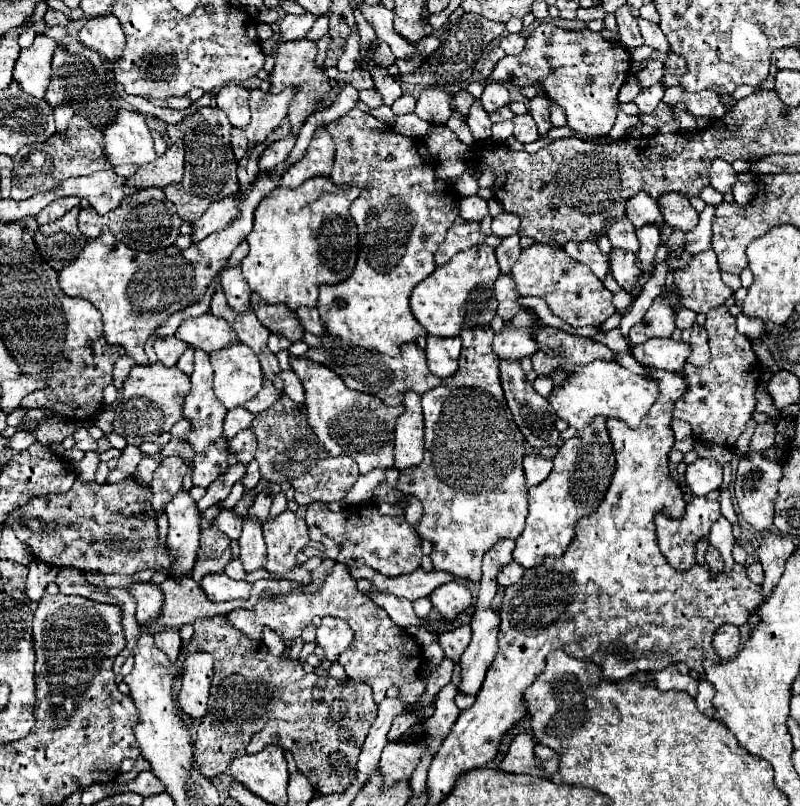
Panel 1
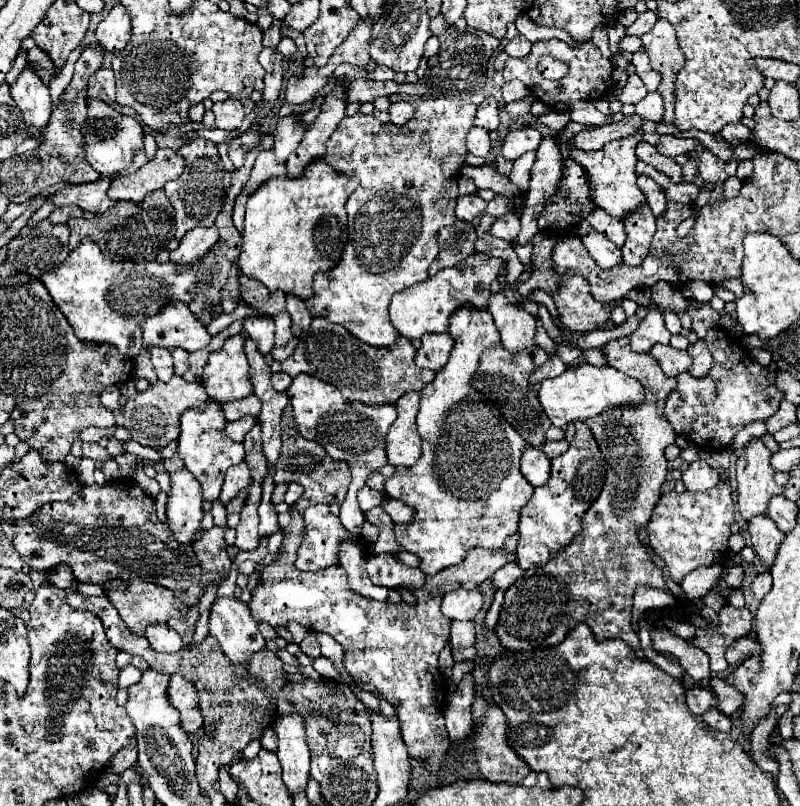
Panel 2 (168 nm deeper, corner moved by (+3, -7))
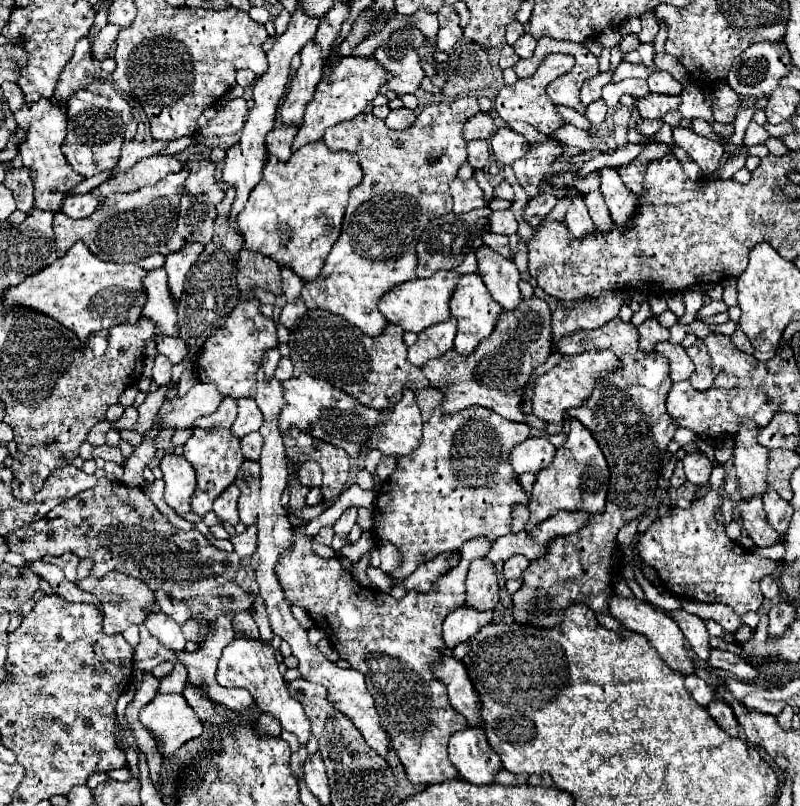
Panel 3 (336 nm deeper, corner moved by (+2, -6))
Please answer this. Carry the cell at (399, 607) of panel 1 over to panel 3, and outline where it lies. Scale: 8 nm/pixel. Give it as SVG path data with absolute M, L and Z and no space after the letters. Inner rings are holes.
M353 506L353 508L347 508L343 514L341 514L341 518L335 522L335 526L333 526L333 530L335 530L335 542L333 542L333 546L343 546L343 544L347 544L349 540L347 540L347 534L351 532L351 528L355 526L355 520L357 520L357 508Z

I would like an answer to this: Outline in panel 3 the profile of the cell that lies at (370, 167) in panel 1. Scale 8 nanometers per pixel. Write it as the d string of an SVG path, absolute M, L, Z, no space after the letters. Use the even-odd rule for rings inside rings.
M465 96L453 102L427 106L417 116L415 124L405 130L389 130L385 128L385 122L381 118L375 118L373 114L359 114L353 120L345 120L341 124L327 128L323 136L325 144L331 150L355 152L363 168L363 180L349 192L349 204L343 216L341 234L339 240L333 244L333 250L325 260L325 266L321 268L319 276L313 282L305 282L301 290L301 296L309 310L313 308L329 310L345 318L359 330L363 330L367 336L375 336L383 332L387 320L377 310L377 300L389 288L415 278L413 272L413 268L417 268L415 244L425 224L437 216L451 212L453 198L449 196L449 180L453 180L461 164L467 162L467 150L465 150L467 140L461 136L461 128L475 112L479 112L477 98Z

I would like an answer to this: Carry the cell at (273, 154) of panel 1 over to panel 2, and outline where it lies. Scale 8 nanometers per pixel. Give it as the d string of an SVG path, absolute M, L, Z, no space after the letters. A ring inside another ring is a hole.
M288 115L278 121L274 129L274 155L276 161L286 161L290 153L294 153L304 137L306 127L296 119L296 115Z

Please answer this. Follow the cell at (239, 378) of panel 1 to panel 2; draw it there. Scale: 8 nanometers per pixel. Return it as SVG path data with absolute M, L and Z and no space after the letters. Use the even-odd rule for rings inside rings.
M244 333L228 337L224 347L210 353L202 373L206 393L218 403L234 403L254 393L250 365L244 353Z

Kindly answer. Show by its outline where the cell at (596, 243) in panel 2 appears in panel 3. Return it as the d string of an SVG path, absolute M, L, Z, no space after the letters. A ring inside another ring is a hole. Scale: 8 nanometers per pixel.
M575 194L571 198L571 206L567 208L567 214L565 214L565 226L579 238L587 232L591 232L591 228L595 228L589 212L587 212L587 206L583 202L583 196L581 194Z

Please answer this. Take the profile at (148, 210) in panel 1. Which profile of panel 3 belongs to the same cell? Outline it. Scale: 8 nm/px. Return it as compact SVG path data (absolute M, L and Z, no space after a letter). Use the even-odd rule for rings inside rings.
M183 168L177 174L169 174L167 178L159 180L155 186L147 186L131 194L107 196L91 216L81 220L57 212L53 218L57 254L63 256L77 240L83 240L85 246L105 262L137 262L147 254L159 252L159 248L173 236L173 224L177 226L179 200L185 192L187 176L189 170Z

